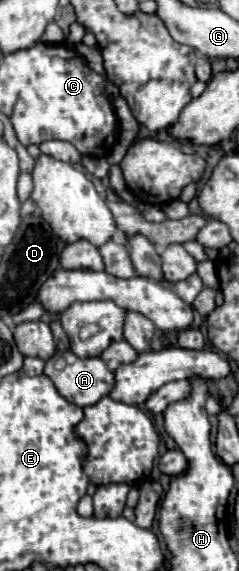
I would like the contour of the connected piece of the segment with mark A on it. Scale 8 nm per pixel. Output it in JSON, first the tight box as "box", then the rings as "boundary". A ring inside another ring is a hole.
{"box":[44,352,114,408],"boundary":[[[56,352],[52,358],[46,361],[46,368],[44,368],[44,374],[54,382],[54,386],[58,388],[58,392],[78,404],[80,408],[86,408],[86,406],[92,406],[96,404],[102,396],[108,396],[114,388],[114,374],[106,368],[106,364],[96,356],[96,358],[78,358],[74,356],[72,352]]]}

